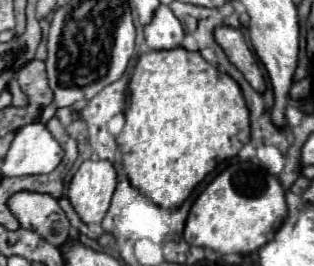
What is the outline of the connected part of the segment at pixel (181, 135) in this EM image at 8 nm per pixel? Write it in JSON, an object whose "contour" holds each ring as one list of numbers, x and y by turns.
{"contour":[[176,47,142,53,136,61,128,93,130,105,124,111,126,125,116,141,132,187,156,205,178,207,220,161,238,155,250,141,250,113,240,85,228,73,204,61,198,51]]}

